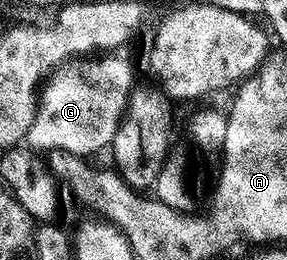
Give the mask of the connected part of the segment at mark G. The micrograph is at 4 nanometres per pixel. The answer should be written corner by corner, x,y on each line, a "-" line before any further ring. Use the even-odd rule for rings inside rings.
113,53
75,59
54,70
40,92
36,117
28,129
26,144
35,151
63,149
70,151
71,154
88,157
94,156
93,153
103,149
108,150
113,144
115,131
121,124
121,120
115,113
115,95
119,95
119,87
123,87
125,79
127,79
125,75
119,77
117,73
117,58

